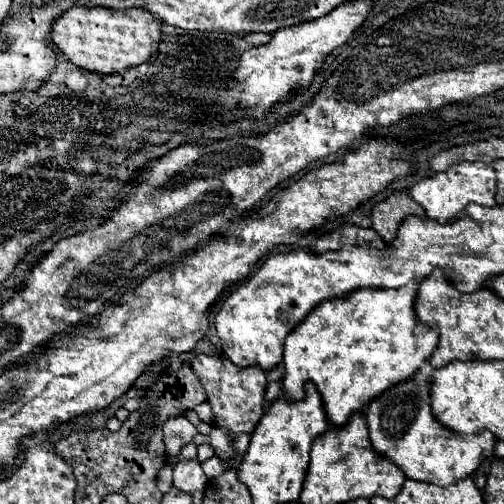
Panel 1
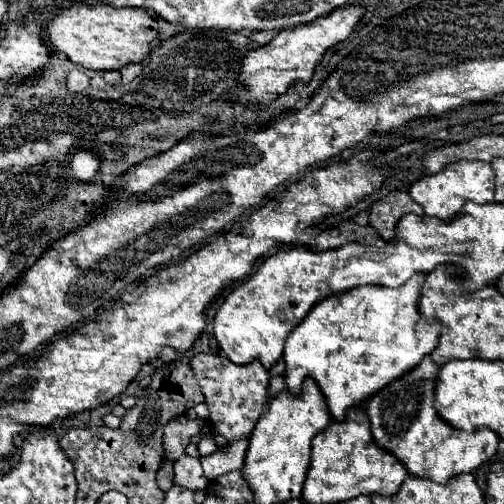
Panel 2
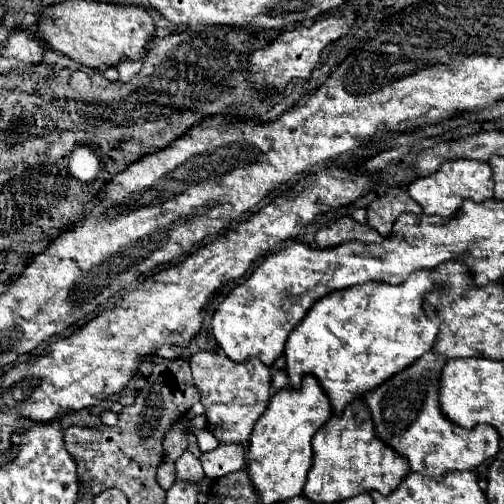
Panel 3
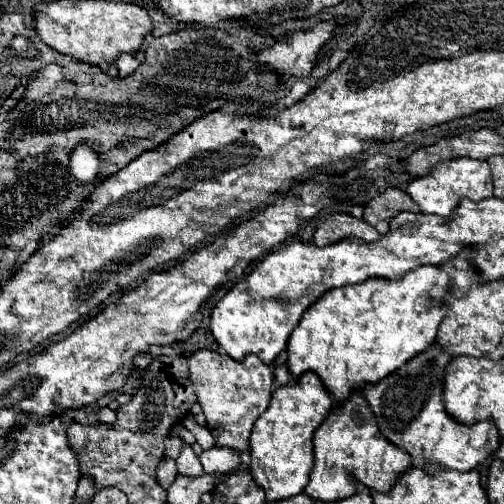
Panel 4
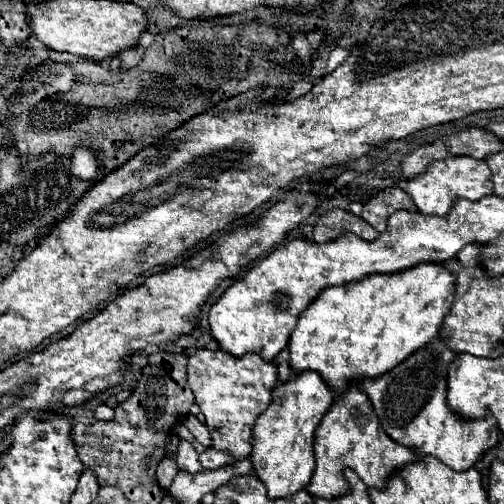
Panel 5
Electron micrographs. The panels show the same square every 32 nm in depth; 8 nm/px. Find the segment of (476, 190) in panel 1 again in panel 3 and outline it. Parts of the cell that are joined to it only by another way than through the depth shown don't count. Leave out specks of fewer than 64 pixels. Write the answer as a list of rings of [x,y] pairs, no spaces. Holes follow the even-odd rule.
[[[466,158],[448,160],[434,174],[416,178],[408,186],[408,194],[422,206],[424,214],[438,214],[442,218],[448,218],[460,208],[464,198],[470,198],[474,202],[484,202],[492,198],[494,194],[492,170],[486,162],[480,162],[480,160],[466,160]]]

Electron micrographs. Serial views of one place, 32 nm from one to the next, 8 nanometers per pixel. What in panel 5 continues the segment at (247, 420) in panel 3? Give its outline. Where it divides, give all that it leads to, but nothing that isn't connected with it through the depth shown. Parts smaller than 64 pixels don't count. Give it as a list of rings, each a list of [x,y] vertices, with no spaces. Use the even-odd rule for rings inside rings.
[[[200,348],[188,358],[188,384],[196,396],[200,412],[206,416],[214,450],[228,452],[234,460],[242,460],[252,454],[252,428],[256,418],[268,408],[276,382],[276,364],[264,360],[256,352],[248,352],[238,358],[224,350]]]

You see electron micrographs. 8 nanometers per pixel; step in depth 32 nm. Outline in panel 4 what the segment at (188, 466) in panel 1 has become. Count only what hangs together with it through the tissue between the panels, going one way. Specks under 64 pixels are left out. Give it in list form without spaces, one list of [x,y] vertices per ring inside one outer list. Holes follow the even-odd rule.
[[[184,444],[180,450],[180,456],[176,458],[178,464],[178,474],[186,474],[186,476],[198,476],[202,474],[202,464],[198,460],[198,456],[194,454],[190,444]]]

